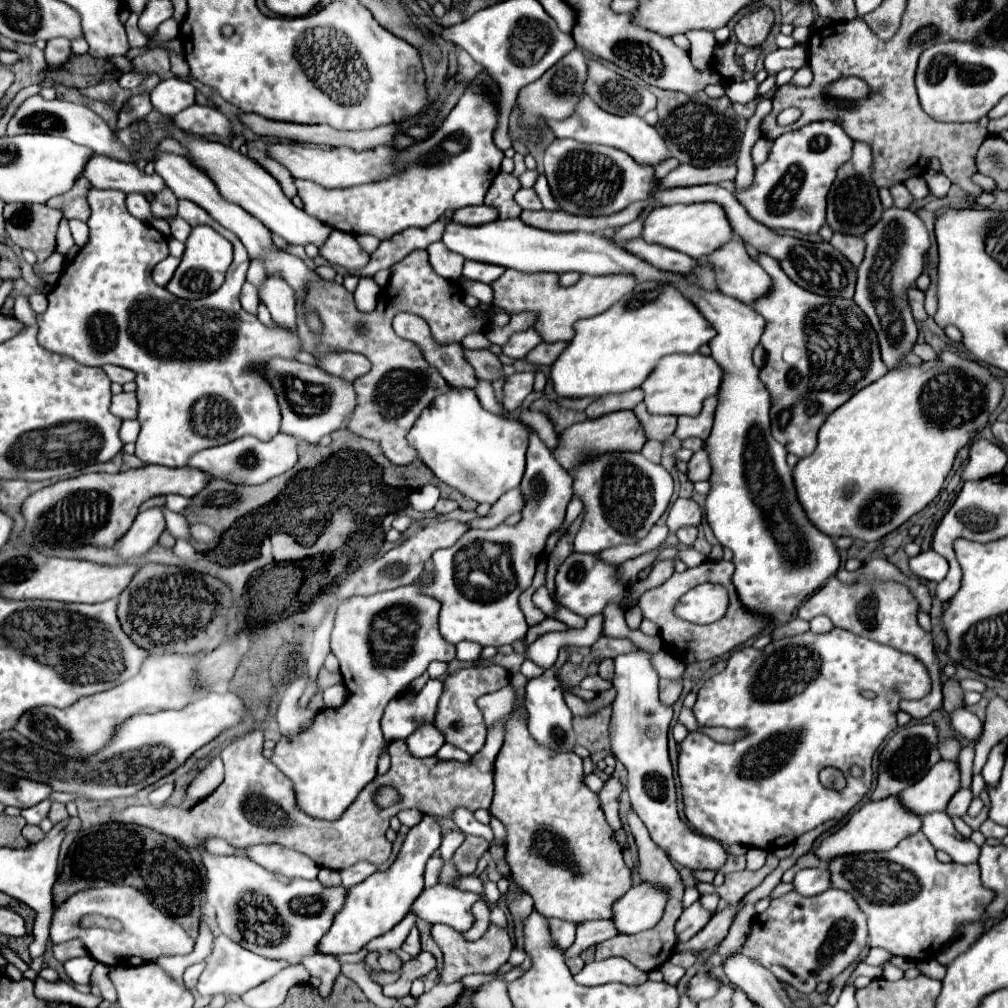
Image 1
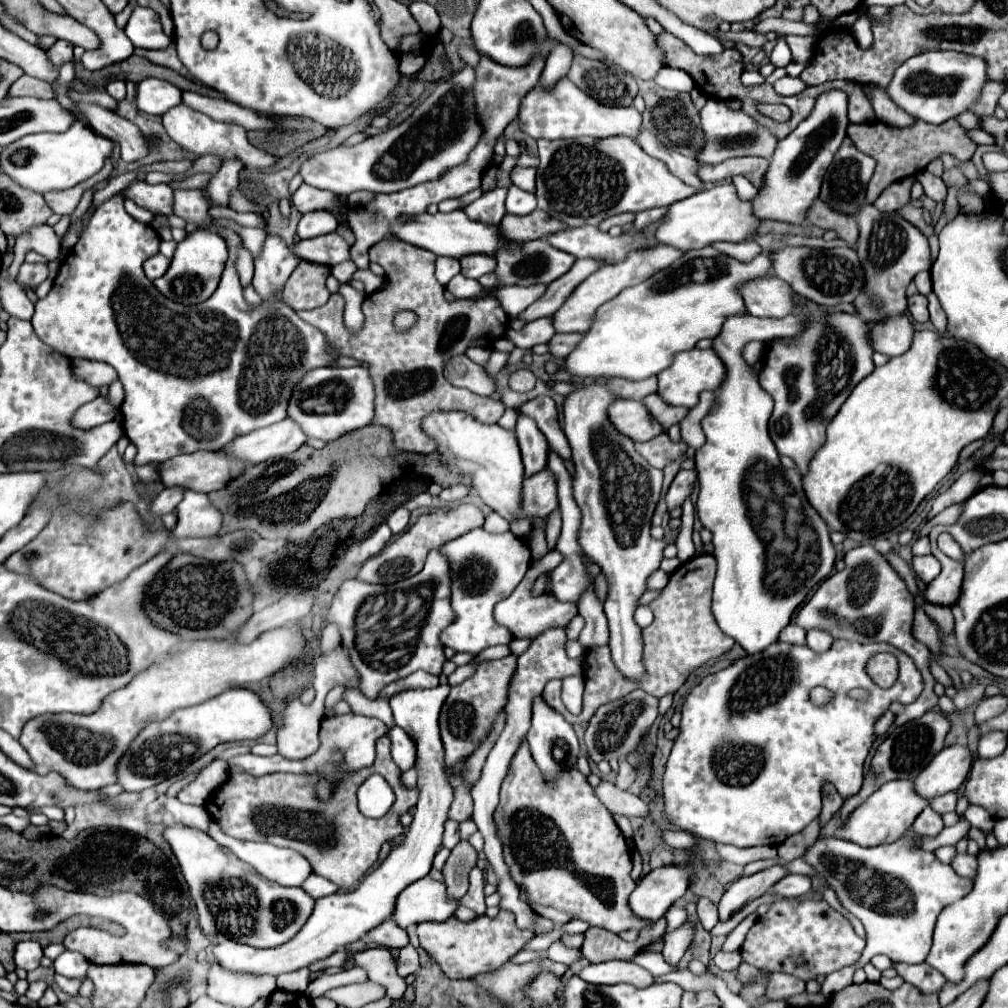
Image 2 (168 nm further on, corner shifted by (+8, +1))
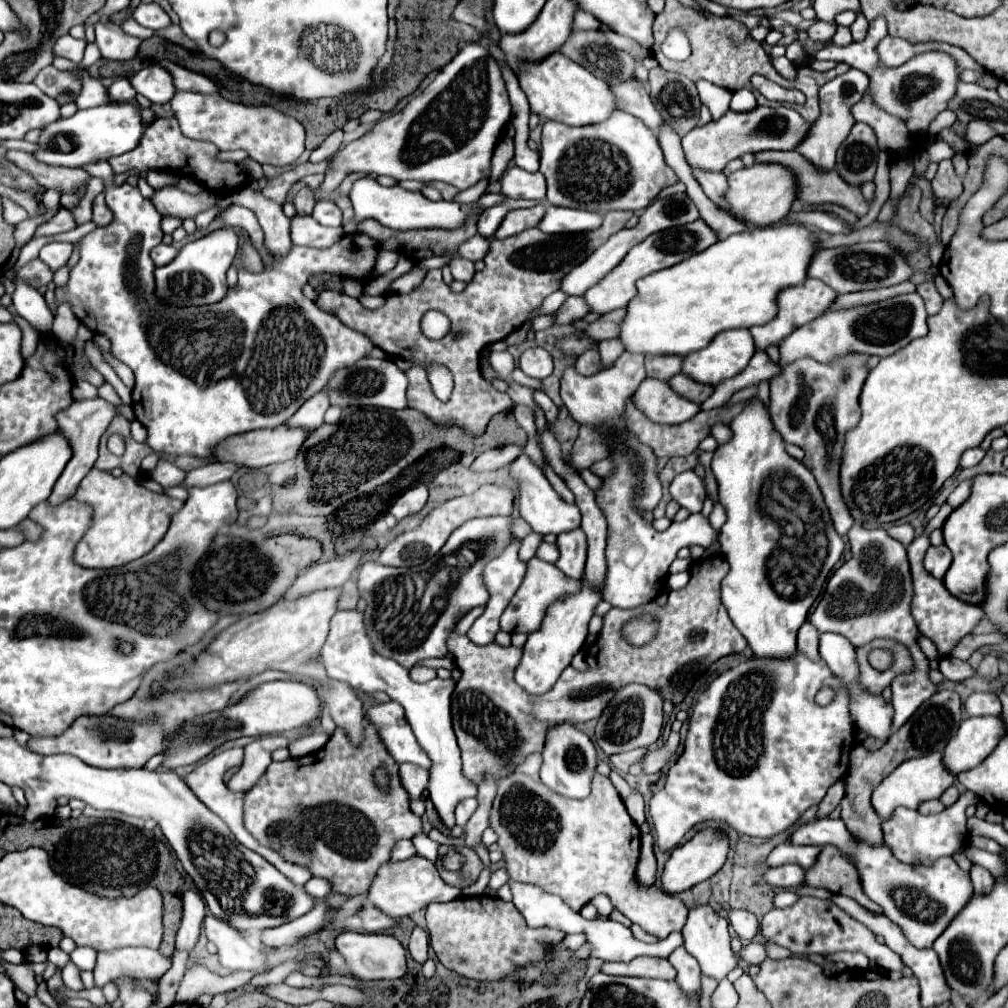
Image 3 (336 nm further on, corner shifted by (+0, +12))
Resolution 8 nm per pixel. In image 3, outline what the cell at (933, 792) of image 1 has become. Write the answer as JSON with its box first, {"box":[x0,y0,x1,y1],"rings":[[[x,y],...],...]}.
{"box":[943,716,1005,776],"rings":[[[979,716],[967,718],[961,722],[957,734],[945,746],[943,764],[947,770],[957,776],[963,770],[975,768],[987,758],[995,744],[1005,736],[1003,722],[999,716]]]}

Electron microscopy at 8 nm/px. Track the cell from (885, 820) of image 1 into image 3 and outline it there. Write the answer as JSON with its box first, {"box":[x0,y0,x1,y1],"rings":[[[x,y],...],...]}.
{"box":[871,752,955,820],"rings":[[[933,752],[921,758],[911,758],[907,762],[903,762],[901,766],[897,766],[873,792],[871,796],[871,804],[875,808],[875,812],[879,814],[881,820],[889,820],[891,814],[895,812],[895,808],[905,806],[911,810],[917,810],[923,802],[931,800],[931,798],[939,798],[951,784],[955,782],[955,778],[945,770],[945,766],[941,764],[941,754]]]}

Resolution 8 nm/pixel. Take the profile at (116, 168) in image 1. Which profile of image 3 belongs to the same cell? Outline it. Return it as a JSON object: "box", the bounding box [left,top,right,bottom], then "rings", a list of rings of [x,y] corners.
{"box":[151,186,215,218],"rings":[[[161,186],[153,192],[151,202],[161,214],[173,214],[181,218],[195,218],[195,214],[211,208],[215,204],[215,198],[209,190],[203,190],[199,194],[189,194],[181,190],[179,186]]]}

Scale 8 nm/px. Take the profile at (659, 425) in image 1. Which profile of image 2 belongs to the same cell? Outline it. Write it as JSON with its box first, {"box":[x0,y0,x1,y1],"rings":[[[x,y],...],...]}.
{"box":[643,393,689,427],"rings":[[[657,393],[647,395],[647,397],[643,399],[643,403],[645,403],[645,407],[651,411],[651,415],[653,415],[663,427],[671,427],[671,425],[679,423],[679,419],[683,419],[683,415],[687,415],[687,411],[689,411],[687,407],[671,407],[671,405],[663,403]]]}

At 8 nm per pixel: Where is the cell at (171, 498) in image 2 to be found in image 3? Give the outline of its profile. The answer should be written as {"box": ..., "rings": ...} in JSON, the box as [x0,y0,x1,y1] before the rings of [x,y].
{"box":[183,462,237,488],"rings":[[[209,462],[209,464],[203,464],[199,468],[189,470],[183,484],[187,488],[193,488],[193,486],[203,488],[203,486],[209,486],[209,484],[215,484],[215,482],[221,482],[221,480],[229,480],[235,470],[237,470],[237,466],[231,464],[231,462],[227,462],[227,464]]]}

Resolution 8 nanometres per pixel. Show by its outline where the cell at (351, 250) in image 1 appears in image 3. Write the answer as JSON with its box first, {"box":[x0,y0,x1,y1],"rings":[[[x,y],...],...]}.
{"box":[291,216,345,248],"rings":[[[295,216],[291,220],[291,240],[295,246],[331,248],[345,236],[343,228],[327,228],[317,224],[311,216]]]}

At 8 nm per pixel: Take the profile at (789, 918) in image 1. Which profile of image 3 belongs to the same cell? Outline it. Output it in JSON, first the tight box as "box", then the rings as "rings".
{"box":[759,896,903,970],"rings":[[[801,896],[793,906],[789,908],[773,908],[767,912],[759,926],[761,936],[765,942],[783,946],[791,950],[793,954],[821,954],[829,956],[835,952],[863,952],[869,960],[877,962],[877,966],[885,970],[901,970],[903,962],[901,958],[887,948],[885,944],[879,944],[875,934],[859,924],[855,918],[851,918],[847,912],[843,912],[833,900],[821,900],[813,896]]]}

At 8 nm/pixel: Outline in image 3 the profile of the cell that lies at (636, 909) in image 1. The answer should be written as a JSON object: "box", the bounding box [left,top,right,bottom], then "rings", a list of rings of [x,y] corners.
{"box":[661,830,729,894],"rings":[[[703,830],[699,834],[695,834],[689,842],[677,846],[669,860],[665,862],[665,868],[661,872],[661,884],[663,884],[663,892],[665,894],[679,894],[689,890],[691,886],[711,878],[725,862],[727,858],[727,850],[729,850],[729,842],[727,836],[717,832],[717,830]]]}

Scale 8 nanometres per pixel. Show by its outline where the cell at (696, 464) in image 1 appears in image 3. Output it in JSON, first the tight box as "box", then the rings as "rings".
{"box":[669,470,707,512],"rings":[[[695,470],[677,474],[669,486],[669,492],[671,492],[673,500],[679,502],[689,512],[701,512],[703,502],[707,498],[705,482],[695,474]]]}

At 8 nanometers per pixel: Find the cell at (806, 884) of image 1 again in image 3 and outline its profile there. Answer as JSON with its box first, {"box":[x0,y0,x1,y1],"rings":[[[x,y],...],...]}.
{"box":[763,864,805,888],"rings":[[[785,864],[779,868],[765,868],[763,878],[779,888],[795,888],[805,882],[805,870],[797,864]]]}

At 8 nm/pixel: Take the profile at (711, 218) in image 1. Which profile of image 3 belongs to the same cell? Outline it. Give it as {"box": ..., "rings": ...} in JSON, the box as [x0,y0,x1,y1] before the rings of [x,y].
{"box":[721,164,795,228],"rings":[[[753,164],[751,168],[733,172],[727,180],[729,188],[723,196],[727,200],[727,208],[721,210],[755,228],[765,228],[783,220],[795,200],[795,178],[787,168],[779,168],[777,164]]]}

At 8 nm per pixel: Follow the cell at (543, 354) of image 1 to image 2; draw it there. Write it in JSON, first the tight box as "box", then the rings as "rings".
{"box":[549,333,583,357],"rings":[[[557,333],[551,341],[549,341],[549,347],[551,347],[551,355],[553,357],[567,357],[573,347],[577,347],[583,339],[583,333],[571,333],[571,335],[561,335]]]}

